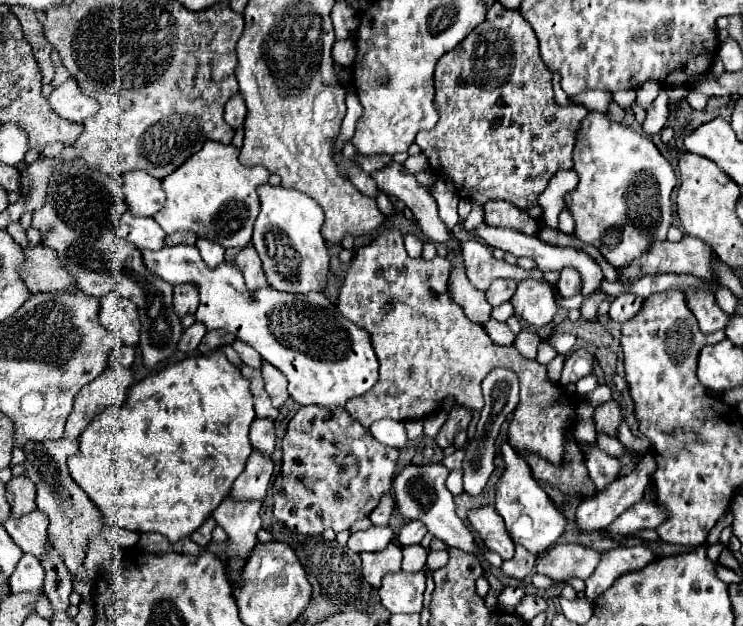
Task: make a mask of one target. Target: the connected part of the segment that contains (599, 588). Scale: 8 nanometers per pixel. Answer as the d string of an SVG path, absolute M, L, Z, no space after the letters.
M626 546L626 548L606 550L602 554L596 572L586 580L588 598L594 600L604 590L608 590L614 584L614 580L624 572L634 572L646 564L652 564L654 560L656 560L654 552L646 546Z

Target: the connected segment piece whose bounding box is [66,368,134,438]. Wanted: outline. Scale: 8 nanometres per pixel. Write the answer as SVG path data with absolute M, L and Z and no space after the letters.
M108 368L102 378L96 378L78 392L74 410L66 422L66 436L78 438L80 432L92 422L96 412L108 406L120 406L126 400L126 392L134 384L132 370Z

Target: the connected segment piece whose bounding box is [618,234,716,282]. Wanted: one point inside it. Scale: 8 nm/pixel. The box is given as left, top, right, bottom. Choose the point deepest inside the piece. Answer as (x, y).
(692, 256)

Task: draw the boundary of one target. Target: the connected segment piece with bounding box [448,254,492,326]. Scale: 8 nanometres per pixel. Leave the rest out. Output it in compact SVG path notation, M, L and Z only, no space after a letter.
M458 254L456 266L452 266L452 274L450 274L450 282L448 282L448 292L454 298L454 302L458 302L462 306L462 310L466 312L466 316L476 322L476 324L486 324L490 320L490 312L492 306L486 302L484 292L476 290L466 274L464 274L464 266L462 266L462 256Z

